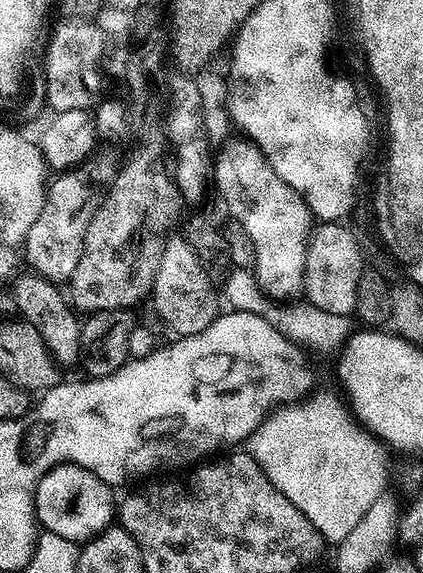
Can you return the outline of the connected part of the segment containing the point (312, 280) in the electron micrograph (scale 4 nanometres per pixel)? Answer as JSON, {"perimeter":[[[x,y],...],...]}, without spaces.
{"perimeter":[[[321,223],[314,228],[307,246],[304,296],[308,304],[331,315],[349,317],[355,310],[359,275],[367,261],[361,258],[361,245],[345,223]]]}

